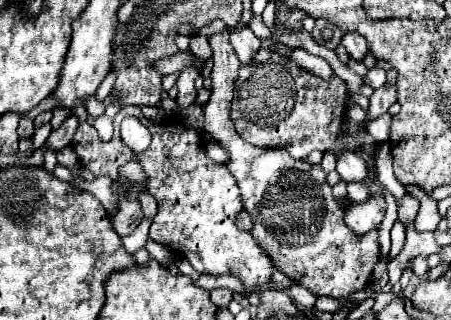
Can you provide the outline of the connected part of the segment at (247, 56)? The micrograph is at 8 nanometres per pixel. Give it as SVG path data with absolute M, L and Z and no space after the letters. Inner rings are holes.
M245 26L241 32L233 32L229 36L229 42L235 48L237 58L239 58L241 64L243 62L251 62L251 58L255 58L257 50L261 48L261 40L251 32L249 26Z

